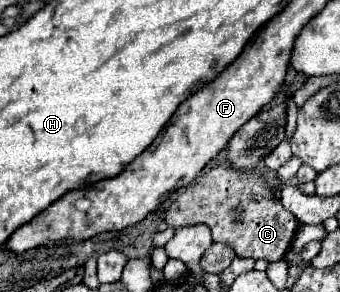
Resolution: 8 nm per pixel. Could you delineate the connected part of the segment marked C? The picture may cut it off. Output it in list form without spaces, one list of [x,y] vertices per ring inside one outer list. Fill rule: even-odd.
[[[220,165],[200,175],[178,195],[166,211],[166,223],[172,227],[206,223],[212,229],[214,243],[230,245],[238,257],[278,261],[292,247],[298,221],[282,207],[282,203],[274,201],[270,183],[266,183],[264,175],[234,171]],[[234,211],[240,213],[238,219],[234,217]]]

